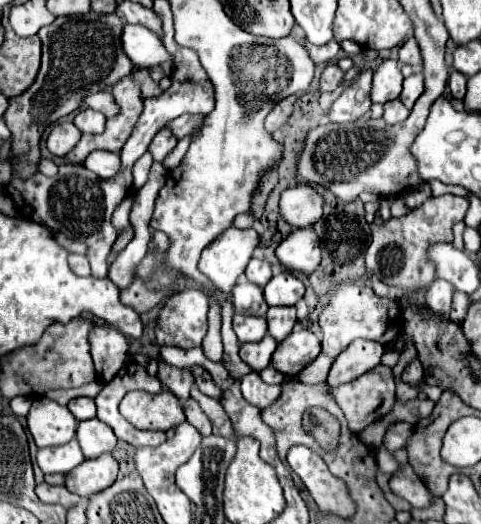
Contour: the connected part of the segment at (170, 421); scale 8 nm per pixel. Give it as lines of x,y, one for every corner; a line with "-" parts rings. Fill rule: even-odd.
164,389
158,395
146,391
130,391
120,403
120,413
138,429
168,431
184,423
184,411
180,401

